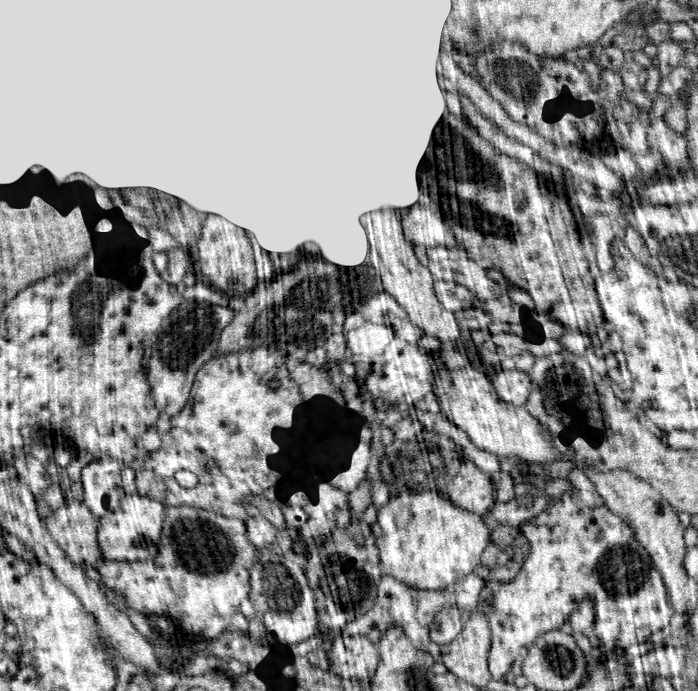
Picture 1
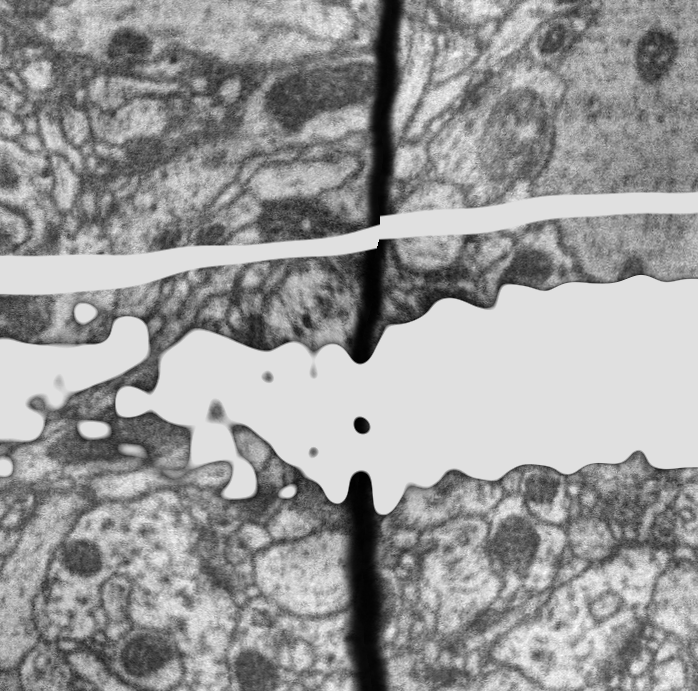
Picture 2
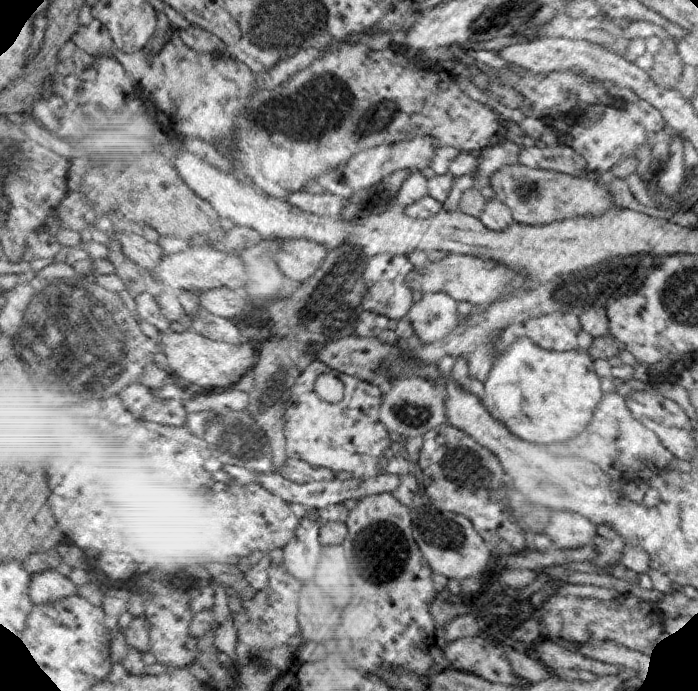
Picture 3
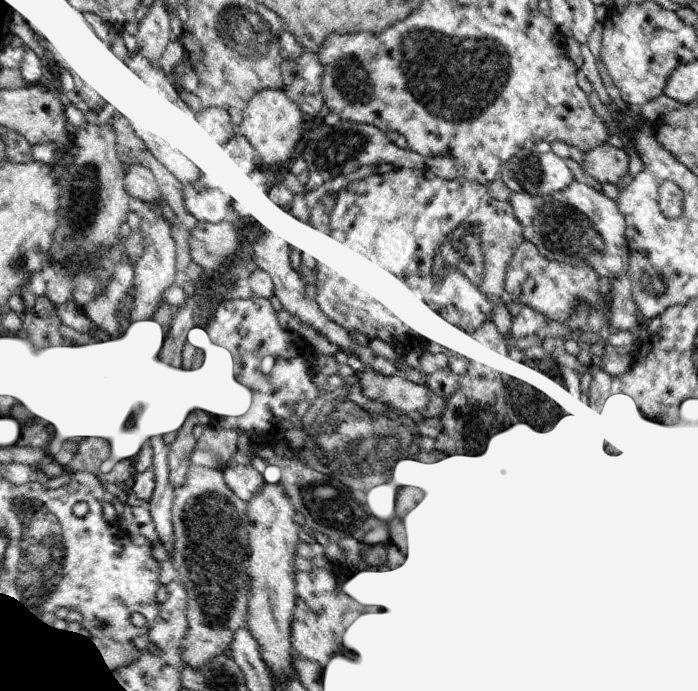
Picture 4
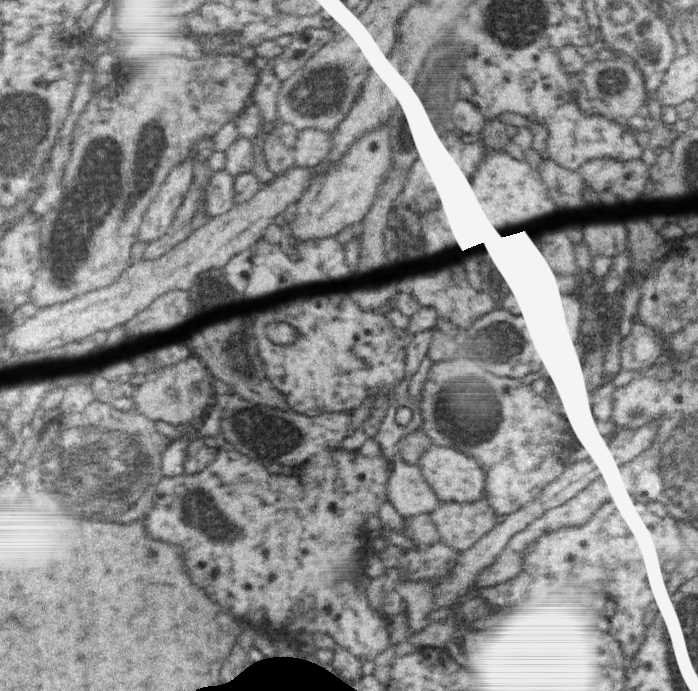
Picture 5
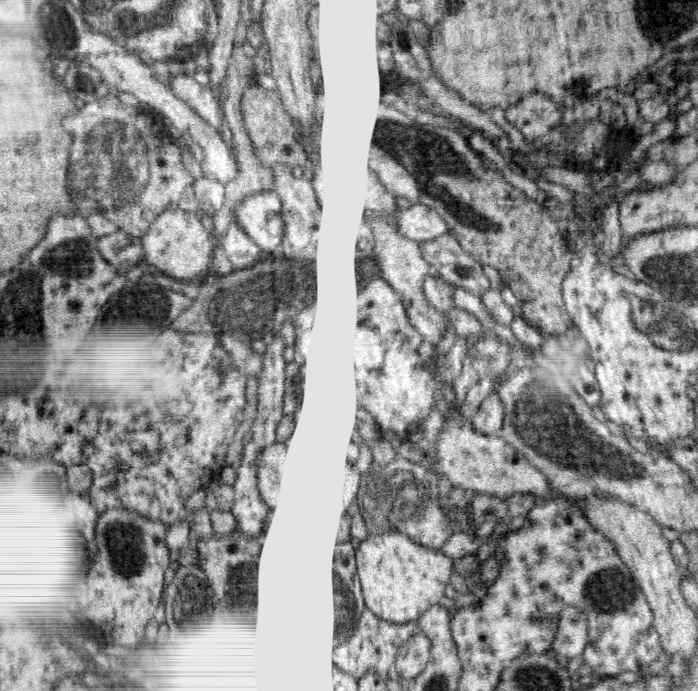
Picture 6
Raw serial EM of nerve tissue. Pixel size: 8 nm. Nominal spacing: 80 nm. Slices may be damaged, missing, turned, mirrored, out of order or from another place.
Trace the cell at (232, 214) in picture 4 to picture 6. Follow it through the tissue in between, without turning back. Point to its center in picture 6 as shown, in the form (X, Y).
(259, 216)

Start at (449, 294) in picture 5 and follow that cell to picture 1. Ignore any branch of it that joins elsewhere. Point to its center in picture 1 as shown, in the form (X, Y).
(325, 508)

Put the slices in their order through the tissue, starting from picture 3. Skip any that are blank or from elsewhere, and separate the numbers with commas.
3, 5, 1, 6, 2, 4

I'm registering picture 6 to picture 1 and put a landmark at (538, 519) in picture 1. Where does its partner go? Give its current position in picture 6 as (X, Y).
(510, 547)

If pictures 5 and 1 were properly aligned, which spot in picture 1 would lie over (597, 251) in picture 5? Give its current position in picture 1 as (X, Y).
(343, 645)

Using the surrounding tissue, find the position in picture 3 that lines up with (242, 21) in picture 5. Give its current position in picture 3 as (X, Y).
(528, 95)

